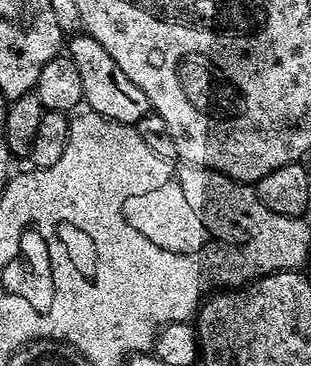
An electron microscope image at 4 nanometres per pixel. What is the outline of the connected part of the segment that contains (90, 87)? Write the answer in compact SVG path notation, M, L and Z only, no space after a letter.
M85 32L73 35L68 42L68 54L80 72L82 101L93 113L118 122L122 126L134 126L143 116L151 113L152 107L148 96L144 96L144 92L136 88L136 84L132 84L128 76L124 76L120 64L112 60L112 56L95 38L91 38Z

